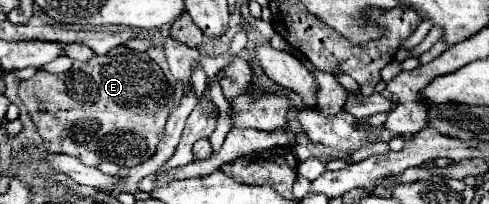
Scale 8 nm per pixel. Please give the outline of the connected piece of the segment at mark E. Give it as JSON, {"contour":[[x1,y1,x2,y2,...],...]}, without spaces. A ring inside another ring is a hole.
{"contour":[[119,48,105,56,93,56,89,62,75,60,73,68,63,74,39,70,33,78,19,82,17,94,37,126,45,150,75,156,85,166,97,168,101,162,113,162,131,168,145,162,157,148,175,90,147,52],[35,96,45,98,47,110,37,110]]}

